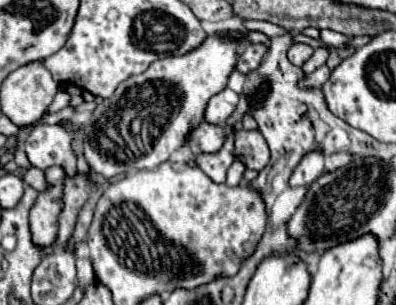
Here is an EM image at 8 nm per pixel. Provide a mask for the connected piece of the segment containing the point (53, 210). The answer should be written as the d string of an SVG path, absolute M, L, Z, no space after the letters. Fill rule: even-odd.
M48 168L46 170L46 178L50 184L50 190L40 192L36 204L32 206L30 212L30 230L32 230L32 238L36 244L40 246L48 246L52 242L56 242L56 234L58 234L58 212L62 210L62 182L64 182L66 172L62 168Z

